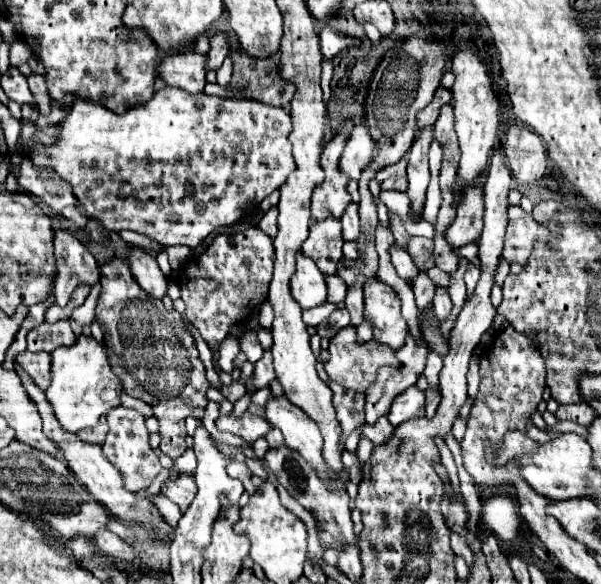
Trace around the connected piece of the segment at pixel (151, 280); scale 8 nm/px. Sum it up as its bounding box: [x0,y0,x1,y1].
[129,251,169,299]

